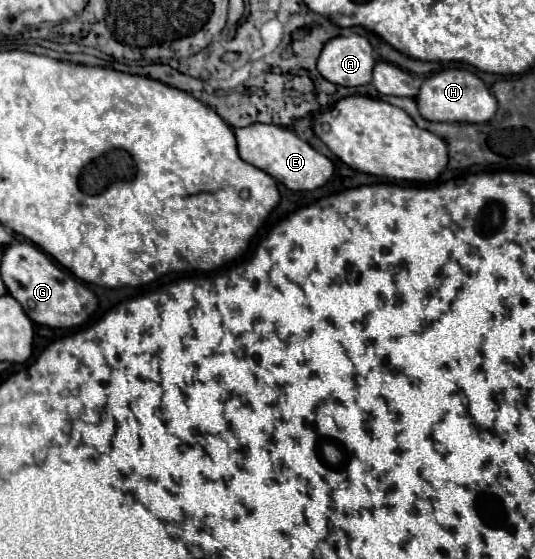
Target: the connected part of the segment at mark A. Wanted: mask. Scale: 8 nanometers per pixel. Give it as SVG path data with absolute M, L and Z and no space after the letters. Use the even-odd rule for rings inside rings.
M348 35L334 37L324 45L318 57L318 71L336 85L356 87L372 79L374 63L374 49L368 39L362 35Z

